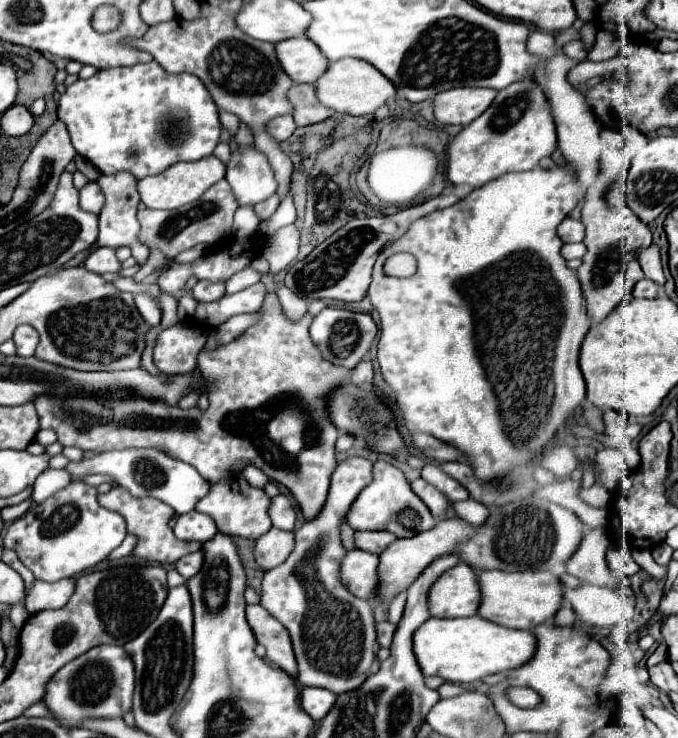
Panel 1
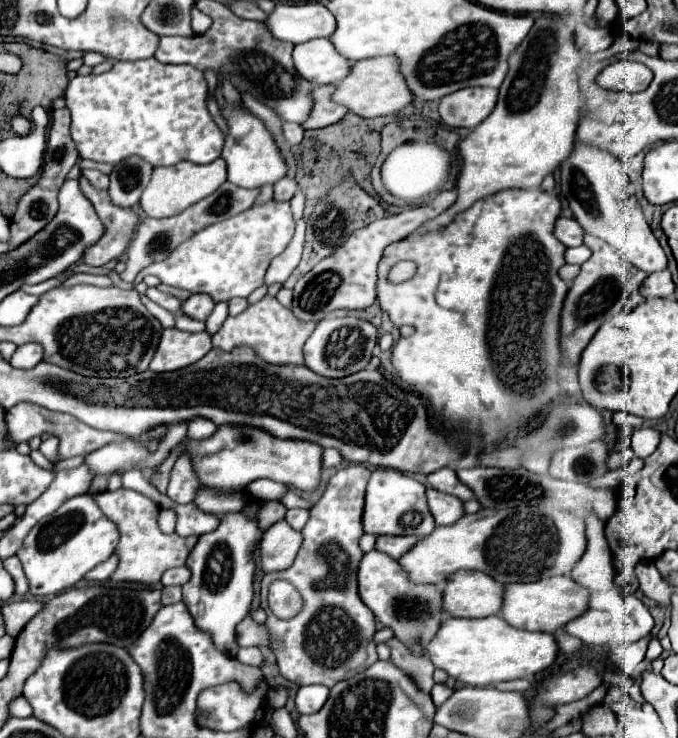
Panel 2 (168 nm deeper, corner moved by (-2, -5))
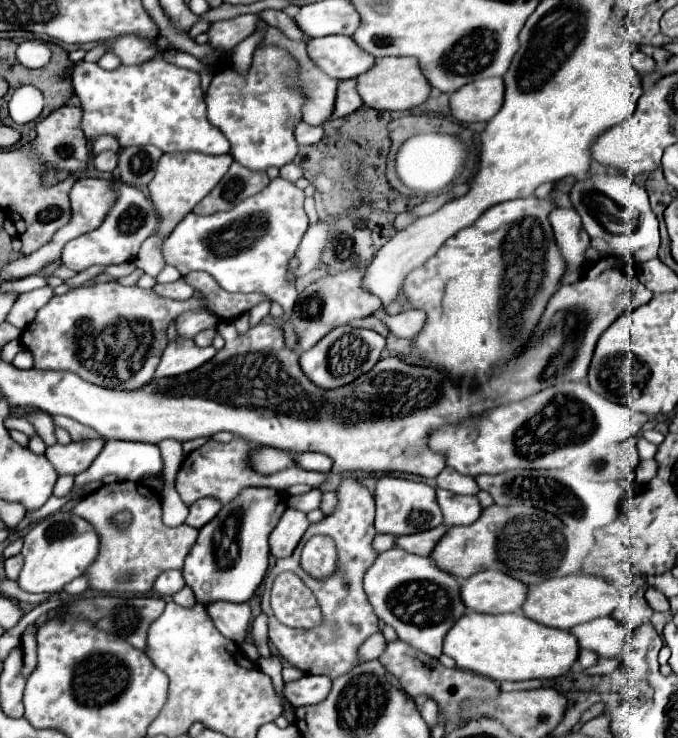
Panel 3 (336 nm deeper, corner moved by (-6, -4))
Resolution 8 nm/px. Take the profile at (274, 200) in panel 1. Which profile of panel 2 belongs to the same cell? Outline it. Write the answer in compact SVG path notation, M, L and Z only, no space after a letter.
M285 176L283 180L279 180L279 182L275 184L275 194L273 194L273 200L279 200L279 202L289 202L289 200L293 198L295 190L297 190L297 182L295 182L293 178Z

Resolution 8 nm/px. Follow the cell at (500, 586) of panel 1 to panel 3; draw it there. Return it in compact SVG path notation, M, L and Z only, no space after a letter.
M577 573L577 575L547 579L541 585L533 585L523 605L523 613L543 625L557 629L571 629L595 617L611 615L617 607L617 599L619 599L619 589L613 583L607 583L603 577Z

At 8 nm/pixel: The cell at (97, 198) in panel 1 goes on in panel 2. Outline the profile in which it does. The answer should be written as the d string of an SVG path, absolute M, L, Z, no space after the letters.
M85 170L83 176L85 176L85 178L91 182L91 186L97 188L97 190L107 190L107 186L109 186L109 176L105 176L105 174L97 172L97 170Z

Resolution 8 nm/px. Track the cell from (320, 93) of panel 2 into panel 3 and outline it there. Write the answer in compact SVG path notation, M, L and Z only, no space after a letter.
M345 79L339 83L337 89L337 103L335 103L335 113L333 117L345 117L349 113L353 113L355 109L359 109L363 105L359 93L355 91L355 79Z

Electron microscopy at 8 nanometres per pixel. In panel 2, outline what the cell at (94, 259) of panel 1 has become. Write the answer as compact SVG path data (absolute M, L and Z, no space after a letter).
M81 176L79 184L81 184L83 194L92 203L98 203L98 209L95 210L105 224L103 238L85 250L83 262L89 266L103 266L109 260L117 258L123 252L121 248L127 248L131 234L133 234L133 226L139 220L133 210L123 210L123 208L113 205L106 190L98 191L91 188L87 178Z

